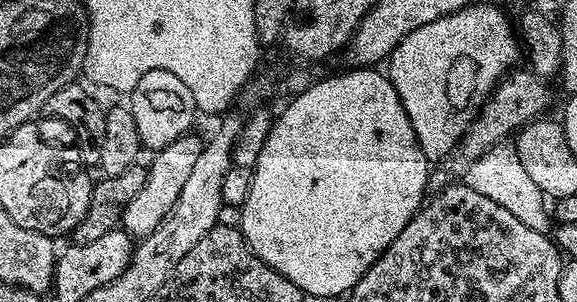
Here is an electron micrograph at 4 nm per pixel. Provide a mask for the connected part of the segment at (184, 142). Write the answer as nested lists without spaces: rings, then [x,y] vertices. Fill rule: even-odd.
[[[185,134],[179,136],[170,146],[159,149],[152,160],[152,164],[147,165],[148,181],[146,186],[137,197],[126,206],[124,218],[122,221],[123,231],[127,232],[133,238],[143,238],[162,223],[170,214],[174,202],[178,202],[178,194],[182,194],[182,186],[186,183],[186,178],[190,178],[190,173],[194,171],[194,166],[198,163],[198,154],[202,154],[205,146],[203,139]]]

